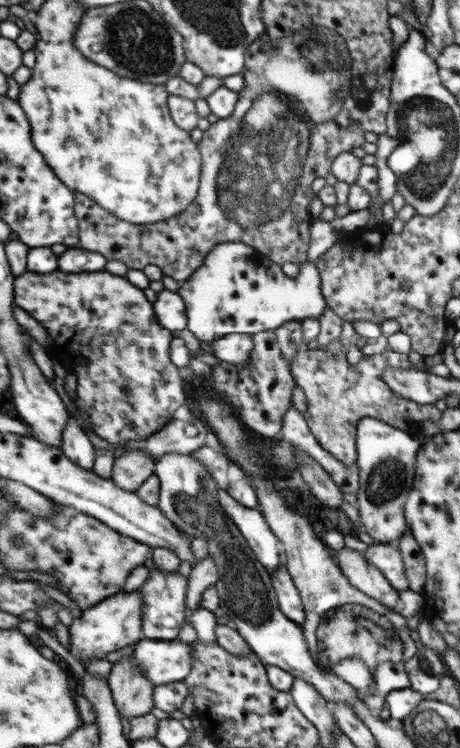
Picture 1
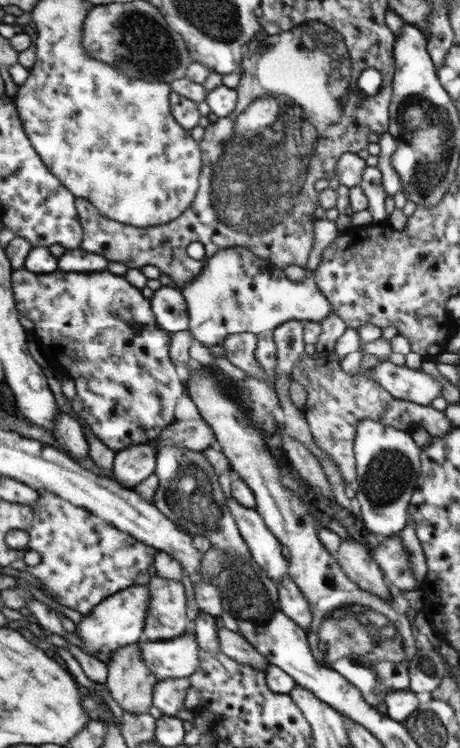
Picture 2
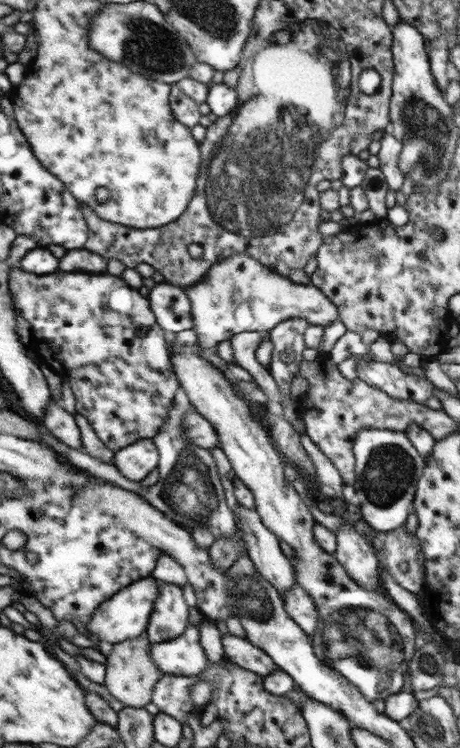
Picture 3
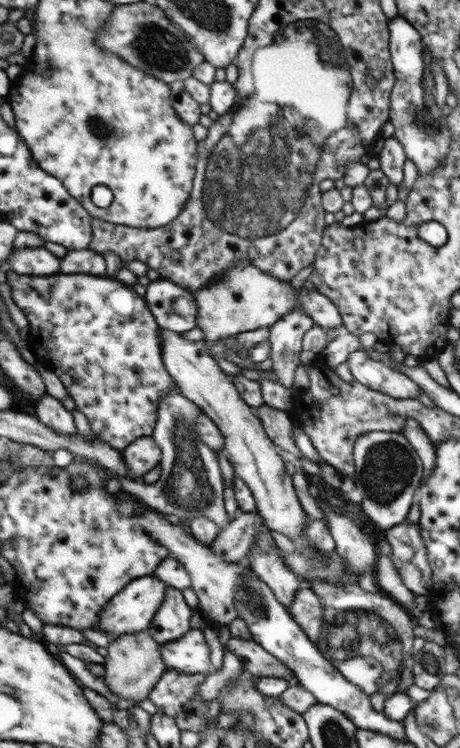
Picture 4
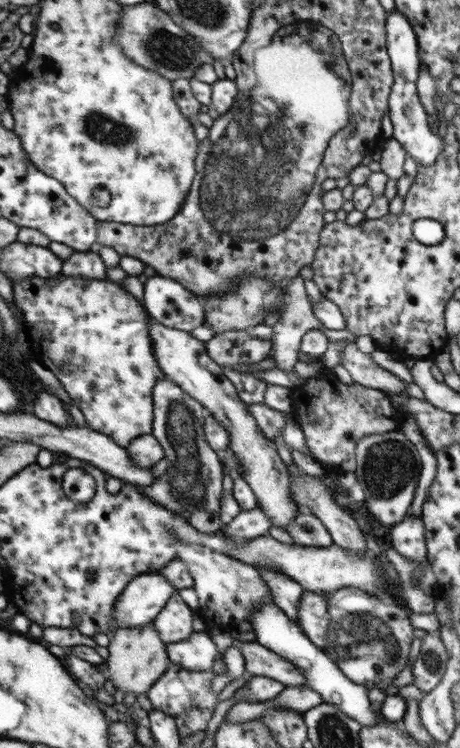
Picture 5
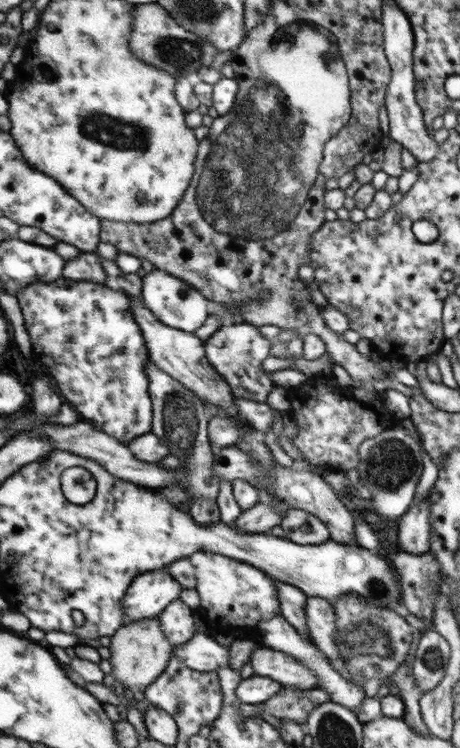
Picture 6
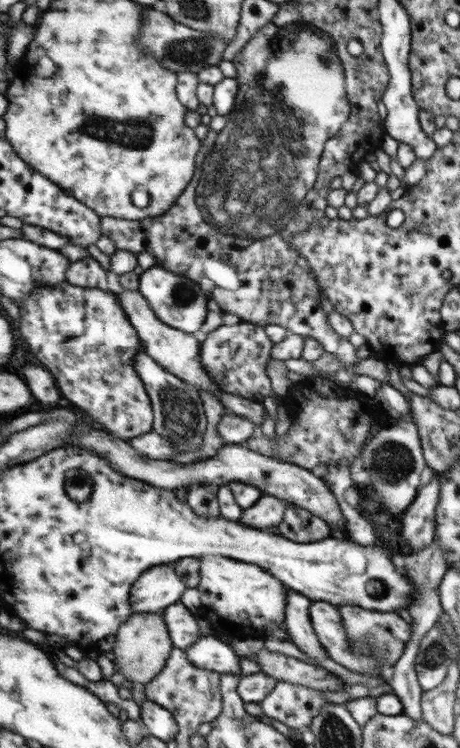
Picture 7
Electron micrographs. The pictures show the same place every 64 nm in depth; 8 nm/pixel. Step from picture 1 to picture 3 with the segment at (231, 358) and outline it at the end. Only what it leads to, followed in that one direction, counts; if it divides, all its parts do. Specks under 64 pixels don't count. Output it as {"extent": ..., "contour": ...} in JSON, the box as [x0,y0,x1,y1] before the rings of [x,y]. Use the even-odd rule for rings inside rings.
{"extent":[230,332,282,404],"contour":[[[242,332],[234,334],[230,339],[230,344],[234,353],[236,365],[246,369],[253,377],[259,388],[260,393],[268,402],[280,402],[282,404],[282,393],[278,388],[278,383],[270,375],[266,367],[256,361],[255,352],[264,338],[268,337],[268,332]]]}

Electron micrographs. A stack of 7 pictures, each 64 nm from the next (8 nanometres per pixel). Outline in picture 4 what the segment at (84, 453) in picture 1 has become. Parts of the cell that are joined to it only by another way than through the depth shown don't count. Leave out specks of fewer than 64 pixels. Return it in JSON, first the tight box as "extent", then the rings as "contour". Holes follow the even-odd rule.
{"extent":[36,393,79,434],"contour":[[[49,393],[42,397],[36,411],[37,417],[42,422],[63,434],[77,434],[79,432],[74,413],[66,409],[62,400],[54,398]]]}

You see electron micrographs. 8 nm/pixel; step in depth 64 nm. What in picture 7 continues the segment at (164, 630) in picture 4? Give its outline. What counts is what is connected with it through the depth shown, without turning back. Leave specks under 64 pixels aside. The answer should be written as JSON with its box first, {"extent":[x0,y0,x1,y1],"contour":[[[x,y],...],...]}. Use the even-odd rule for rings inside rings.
{"extent":[163,602,200,650],"contour":[[[182,602],[171,604],[163,611],[167,627],[170,629],[171,640],[174,648],[187,650],[200,638],[198,624],[194,616],[182,606]]]}

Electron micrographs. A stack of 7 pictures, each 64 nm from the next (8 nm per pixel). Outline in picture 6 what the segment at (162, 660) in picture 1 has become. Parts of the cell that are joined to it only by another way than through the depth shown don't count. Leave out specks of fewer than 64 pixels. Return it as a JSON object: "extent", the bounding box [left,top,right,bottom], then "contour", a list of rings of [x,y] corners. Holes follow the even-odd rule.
{"extent":[172,633,230,672],"contour":[[[204,633],[196,635],[182,646],[174,646],[172,655],[185,661],[191,669],[202,672],[216,671],[216,668],[230,667],[230,655],[228,647],[218,643]]]}

